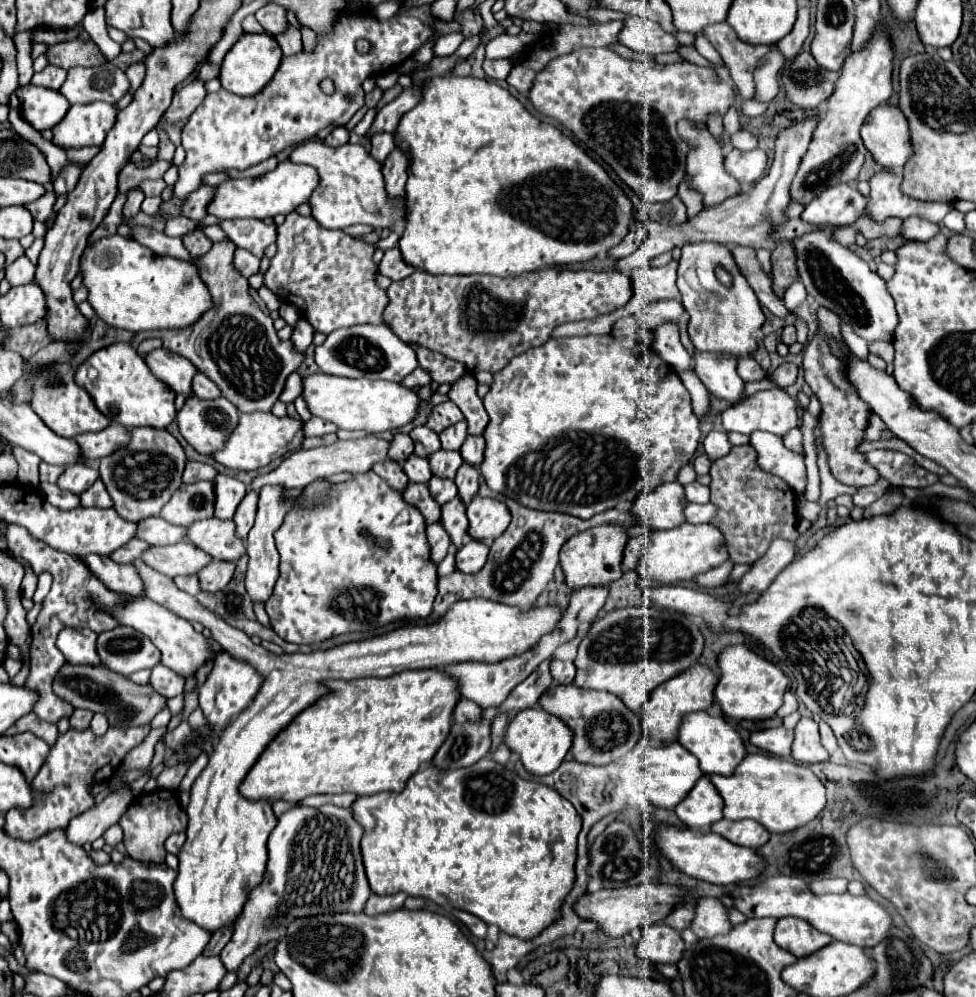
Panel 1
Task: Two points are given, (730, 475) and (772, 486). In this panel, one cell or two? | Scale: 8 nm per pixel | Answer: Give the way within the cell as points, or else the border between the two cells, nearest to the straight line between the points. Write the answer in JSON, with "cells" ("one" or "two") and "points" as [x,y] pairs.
{"cells":"one","points":[[752,475]]}

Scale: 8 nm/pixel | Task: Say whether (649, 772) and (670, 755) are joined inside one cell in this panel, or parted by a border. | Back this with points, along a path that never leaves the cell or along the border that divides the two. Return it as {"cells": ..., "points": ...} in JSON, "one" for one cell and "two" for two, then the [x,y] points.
{"cells":"one","points":[[660,769]]}

